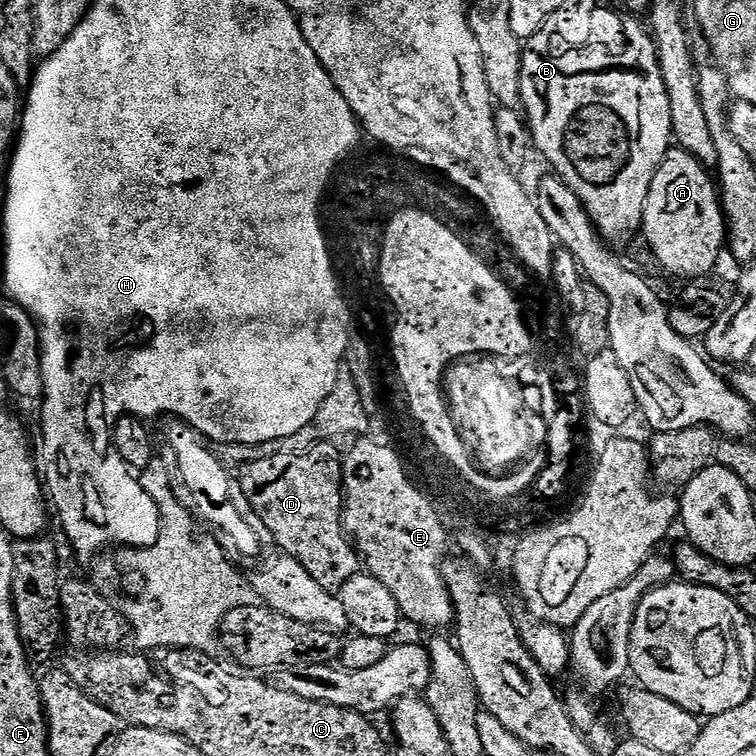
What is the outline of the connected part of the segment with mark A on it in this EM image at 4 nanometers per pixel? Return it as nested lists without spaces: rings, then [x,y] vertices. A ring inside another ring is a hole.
[[[679,146],[670,148],[667,157],[650,182],[650,194],[646,194],[642,233],[652,256],[672,276],[708,276],[720,260],[720,247],[726,244],[726,221],[720,207],[718,184],[711,173],[689,152]]]

